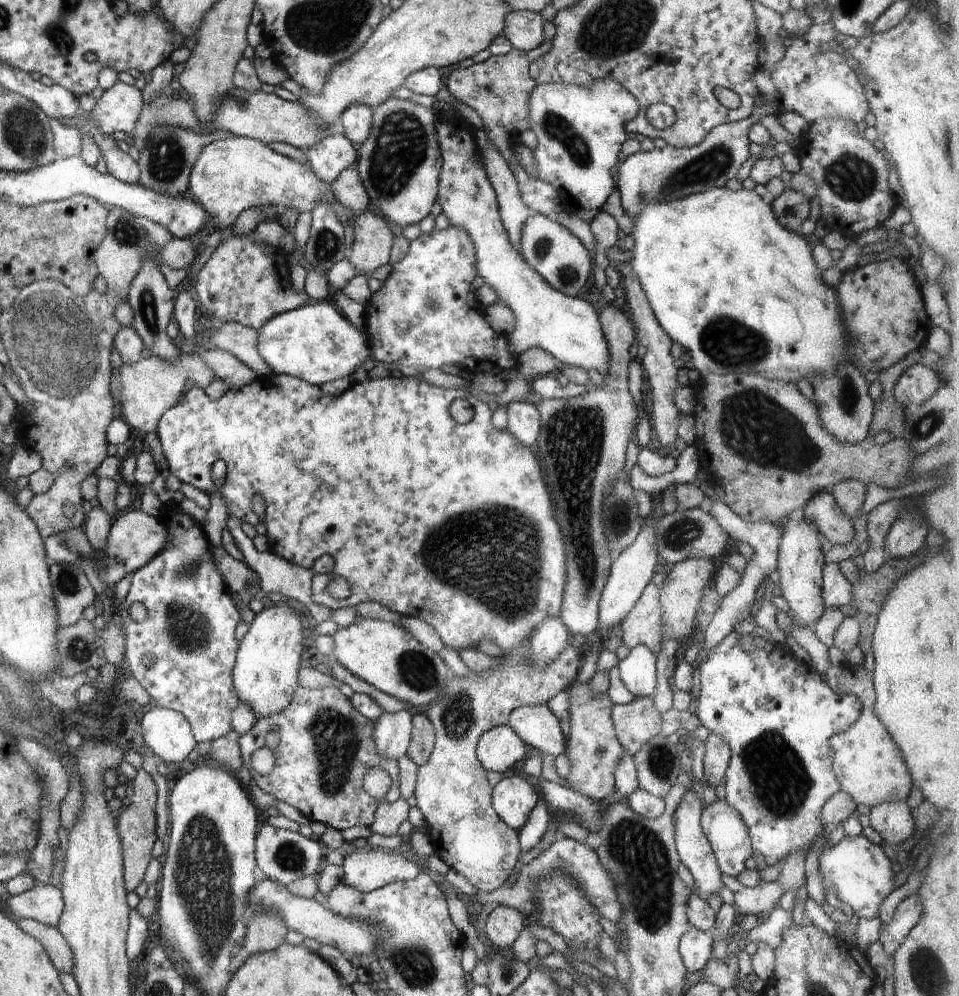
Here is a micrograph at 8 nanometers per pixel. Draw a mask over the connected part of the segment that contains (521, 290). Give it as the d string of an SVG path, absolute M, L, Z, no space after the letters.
M438 116L435 124L438 144L443 158L443 165L439 176L437 201L440 202L444 214L448 217L450 225L465 228L470 235L475 248L476 268L478 274L486 284L490 284L497 294L497 302L504 303L515 314L515 329L508 334L509 343L517 354L526 352L532 347L542 347L550 353L555 360L588 370L596 370L605 376L609 373L610 351L603 333L599 314L592 305L580 299L552 288L542 276L538 274L522 257L518 249L508 240L505 226L499 213L498 201L495 190L490 184L485 171L483 156L478 150L474 140L474 129L460 119L446 119Z

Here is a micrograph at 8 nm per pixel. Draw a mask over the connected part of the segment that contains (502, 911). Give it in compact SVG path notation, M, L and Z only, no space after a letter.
M497 905L484 913L485 932L489 948L494 950L510 950L520 936L524 926L525 914L515 908Z

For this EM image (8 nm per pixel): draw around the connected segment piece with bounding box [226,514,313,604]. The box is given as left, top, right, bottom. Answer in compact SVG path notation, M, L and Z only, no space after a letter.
M232 516L226 519L226 527L231 532L232 538L238 550L242 552L246 562L248 562L249 567L256 571L259 575L259 580L261 582L261 588L268 593L273 595L276 598L287 597L288 599L294 598L294 600L299 600L304 602L304 604L310 604L312 600L311 595L311 580L312 580L312 571L299 567L297 564L288 562L284 560L281 556L275 555L274 553L265 552L259 553L254 548L254 543L252 539L248 538L241 527L242 522Z

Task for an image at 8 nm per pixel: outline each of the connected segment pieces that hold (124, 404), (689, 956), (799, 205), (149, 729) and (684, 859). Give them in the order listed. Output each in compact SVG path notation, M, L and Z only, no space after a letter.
M180 353L173 361L152 355L142 358L137 363L123 362L119 379L122 420L126 421L130 428L148 433L156 432L162 415L177 404L178 398L185 390L190 386L206 388L215 379L215 374L208 362L202 360L198 353Z
M694 927L679 942L679 953L689 973L698 973L706 966L713 957L712 949L712 936Z
M785 189L771 202L772 210L783 227L799 232L810 210L810 199L800 191Z
M154 707L143 715L141 727L146 748L166 763L184 762L198 743L184 715L172 709Z
M687 789L681 798L678 808L675 810L675 847L681 863L692 873L695 882L694 894L707 902L712 894L717 894L722 890L724 884L722 882L722 872L719 869L716 857L713 855L714 851L700 824L703 808L704 805L700 798L694 794L693 789Z

